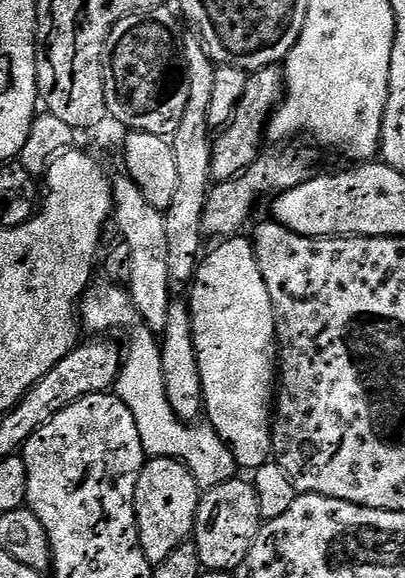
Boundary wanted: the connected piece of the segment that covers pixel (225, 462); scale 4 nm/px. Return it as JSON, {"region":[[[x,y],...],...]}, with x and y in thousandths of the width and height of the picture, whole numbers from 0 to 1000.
{"region":[[[338,562],[316,580],[316,600],[311,593],[304,618],[306,630],[296,633],[281,682],[306,696],[311,708],[321,708],[321,715],[331,715],[358,789],[378,794],[410,791],[457,801],[499,846],[521,846],[585,827],[583,792],[573,789],[548,756],[538,756],[533,744],[504,728],[481,735],[459,734],[435,720],[430,708],[420,708],[400,652],[395,593],[380,574],[365,566]]]}

